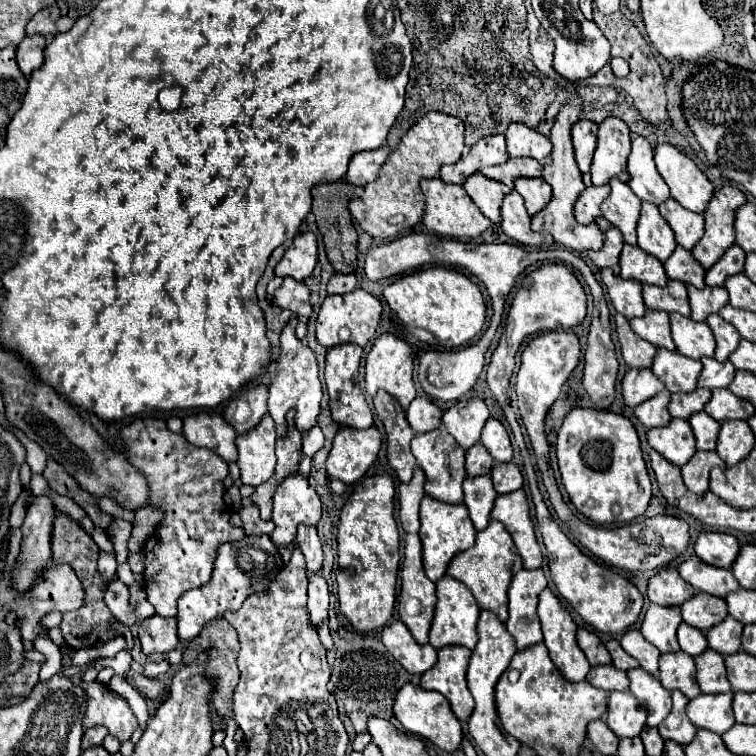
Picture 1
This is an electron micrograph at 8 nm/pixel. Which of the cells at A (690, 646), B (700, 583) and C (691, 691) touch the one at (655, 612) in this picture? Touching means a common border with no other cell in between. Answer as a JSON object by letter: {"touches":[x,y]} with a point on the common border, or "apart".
{"A":{"touches":[677,636]},"B":"apart","C":{"touches":[670,652]}}

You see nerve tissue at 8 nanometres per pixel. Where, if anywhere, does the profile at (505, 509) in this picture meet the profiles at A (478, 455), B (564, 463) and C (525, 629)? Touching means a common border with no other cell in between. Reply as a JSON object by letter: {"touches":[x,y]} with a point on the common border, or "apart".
{"A":"apart","B":"apart","C":{"touches":[531,569]}}

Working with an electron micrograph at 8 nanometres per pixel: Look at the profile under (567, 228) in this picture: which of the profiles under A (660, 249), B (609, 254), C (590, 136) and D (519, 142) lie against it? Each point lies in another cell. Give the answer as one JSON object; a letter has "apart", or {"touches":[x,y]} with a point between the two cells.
{"A":"apart","B":{"touches":[599,248]},"C":{"touches":[573,147]},"D":{"touches":[551,152]}}

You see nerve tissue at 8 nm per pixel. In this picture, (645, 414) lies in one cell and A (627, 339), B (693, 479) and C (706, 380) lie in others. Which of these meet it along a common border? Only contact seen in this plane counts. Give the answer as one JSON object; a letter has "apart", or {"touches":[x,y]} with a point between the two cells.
{"A":"apart","B":"apart","C":"apart"}

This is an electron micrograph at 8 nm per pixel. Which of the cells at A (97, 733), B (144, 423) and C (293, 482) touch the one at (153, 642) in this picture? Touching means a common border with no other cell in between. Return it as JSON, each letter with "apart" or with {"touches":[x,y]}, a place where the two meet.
{"A":"apart","B":{"touches":[165,616]},"C":"apart"}

